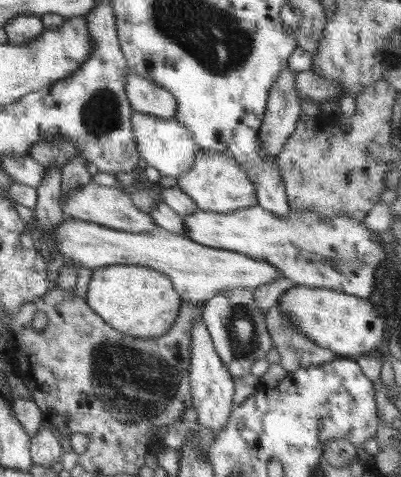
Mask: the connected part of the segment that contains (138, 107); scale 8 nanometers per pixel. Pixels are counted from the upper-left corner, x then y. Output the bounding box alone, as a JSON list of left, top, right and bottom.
[126,72,177,119]

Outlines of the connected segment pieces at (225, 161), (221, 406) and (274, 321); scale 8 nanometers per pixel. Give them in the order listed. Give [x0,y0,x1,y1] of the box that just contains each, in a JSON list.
[[177,149,257,213],[189,319,235,436],[265,306,338,373]]

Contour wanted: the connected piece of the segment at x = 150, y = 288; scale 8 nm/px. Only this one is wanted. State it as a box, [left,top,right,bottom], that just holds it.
[84,265,183,340]

